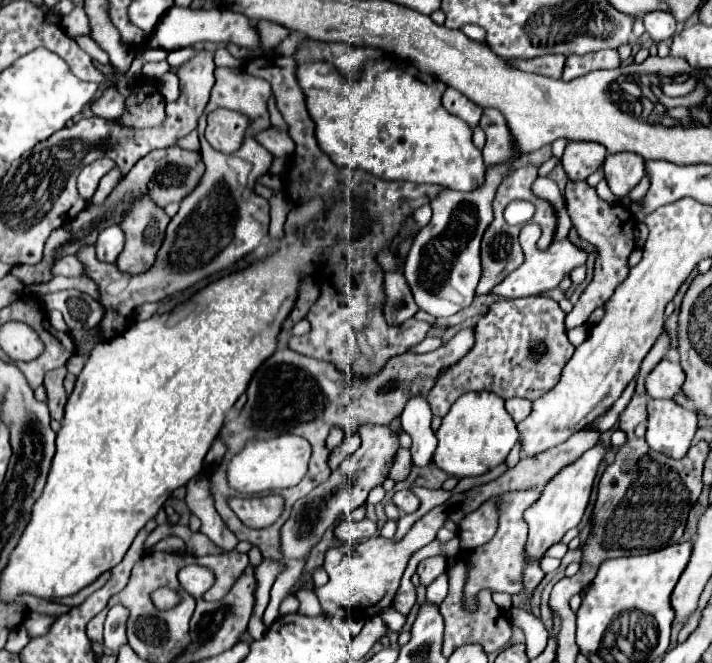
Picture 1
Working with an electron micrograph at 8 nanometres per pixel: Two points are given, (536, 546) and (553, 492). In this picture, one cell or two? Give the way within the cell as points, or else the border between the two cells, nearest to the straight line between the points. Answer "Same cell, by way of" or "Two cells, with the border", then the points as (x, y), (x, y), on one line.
Same cell, by way of (547, 518)

